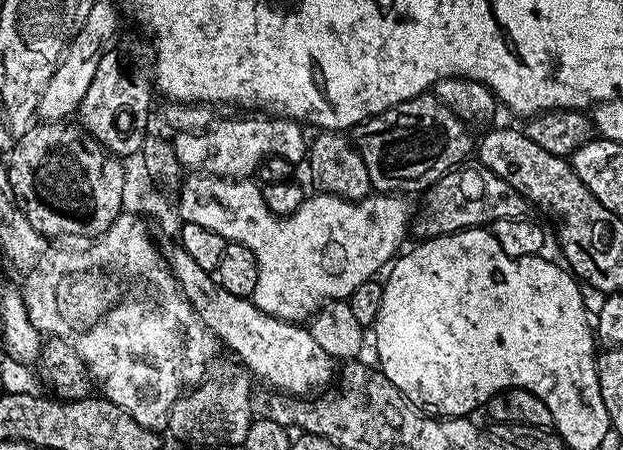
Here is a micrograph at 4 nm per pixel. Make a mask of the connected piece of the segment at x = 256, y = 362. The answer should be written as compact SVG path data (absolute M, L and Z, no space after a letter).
M172 243L165 249L165 260L201 325L213 336L220 337L240 357L238 360L247 372L258 380L260 377L267 387L280 393L290 393L296 399L307 399L336 380L336 362L321 351L310 328L269 315L261 311L254 300L229 295L229 291L225 291L225 287L221 287L208 270L197 267L196 261L178 243Z

